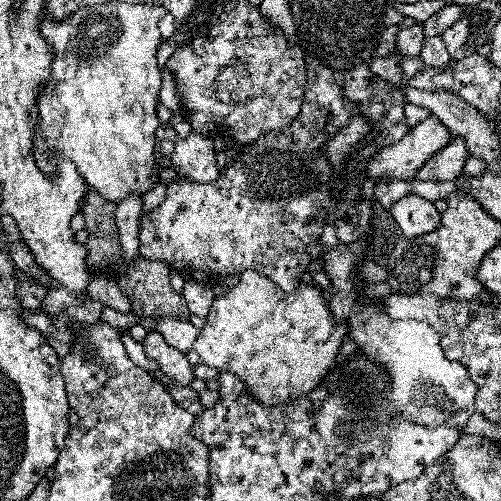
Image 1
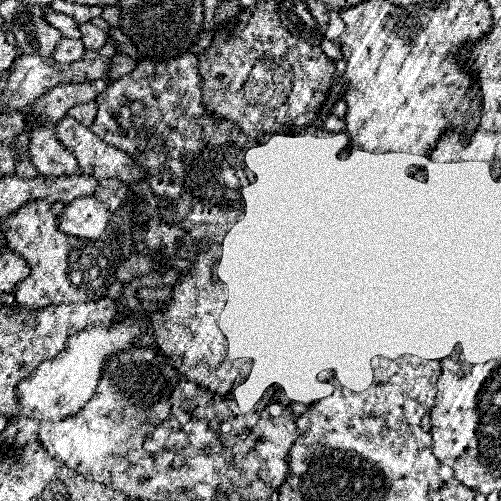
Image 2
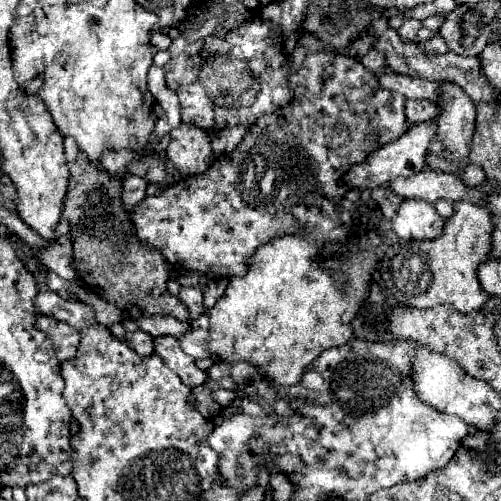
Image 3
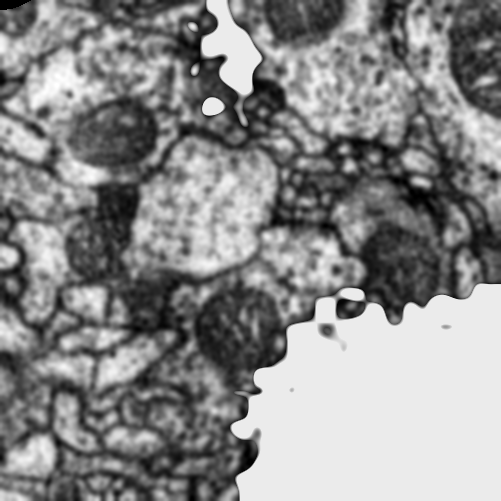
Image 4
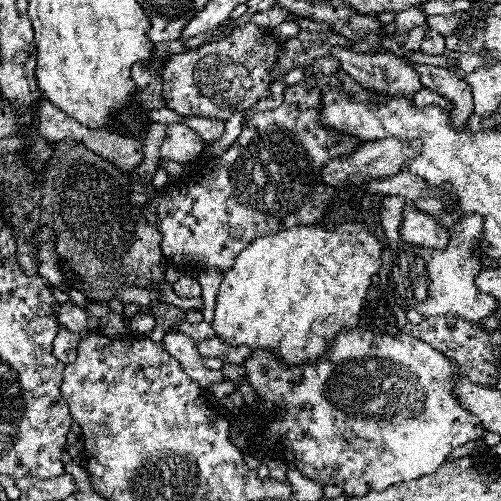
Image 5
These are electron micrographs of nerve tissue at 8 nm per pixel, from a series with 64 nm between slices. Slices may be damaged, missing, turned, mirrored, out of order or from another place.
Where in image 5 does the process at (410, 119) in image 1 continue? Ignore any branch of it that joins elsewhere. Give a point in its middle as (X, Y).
(425, 98)

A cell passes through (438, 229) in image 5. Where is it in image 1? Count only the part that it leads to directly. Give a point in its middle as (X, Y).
(416, 216)

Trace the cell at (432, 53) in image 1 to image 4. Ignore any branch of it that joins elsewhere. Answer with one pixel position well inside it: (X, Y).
(98, 482)

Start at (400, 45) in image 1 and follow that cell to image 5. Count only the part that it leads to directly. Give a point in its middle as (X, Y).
(413, 17)

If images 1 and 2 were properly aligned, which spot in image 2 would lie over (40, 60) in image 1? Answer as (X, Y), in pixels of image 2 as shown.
(460, 60)

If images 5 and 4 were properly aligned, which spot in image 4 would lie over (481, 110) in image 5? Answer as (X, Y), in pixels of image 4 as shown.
(43, 423)

